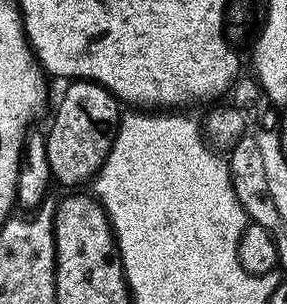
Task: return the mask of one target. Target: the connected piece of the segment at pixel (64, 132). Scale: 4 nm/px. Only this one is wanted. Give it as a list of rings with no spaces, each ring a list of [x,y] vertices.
[[[77,79],[71,81],[61,96],[54,114],[52,128],[47,131],[47,160],[53,179],[68,188],[76,188],[87,179],[93,179],[116,138],[122,112],[120,102],[104,86],[97,82]]]

